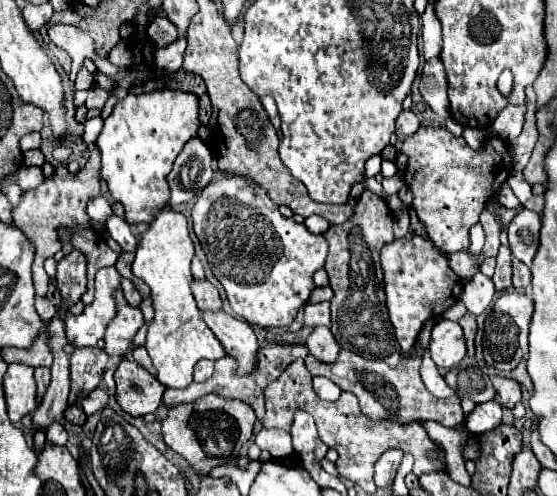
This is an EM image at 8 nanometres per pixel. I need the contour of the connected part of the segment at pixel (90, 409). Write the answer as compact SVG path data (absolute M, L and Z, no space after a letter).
M99 386L99 388L95 388L87 398L83 398L83 400L81 400L81 408L85 410L85 414L87 414L87 416L91 416L91 414L95 414L95 412L103 410L103 408L107 406L107 400L109 400L107 388Z

